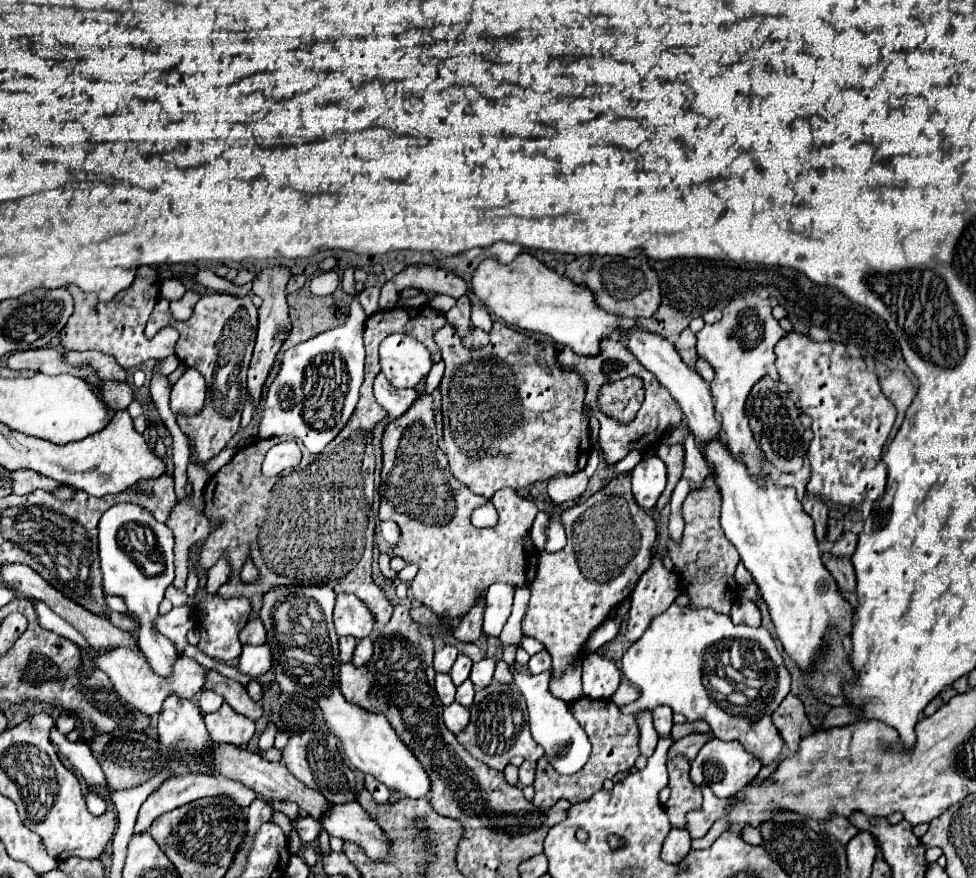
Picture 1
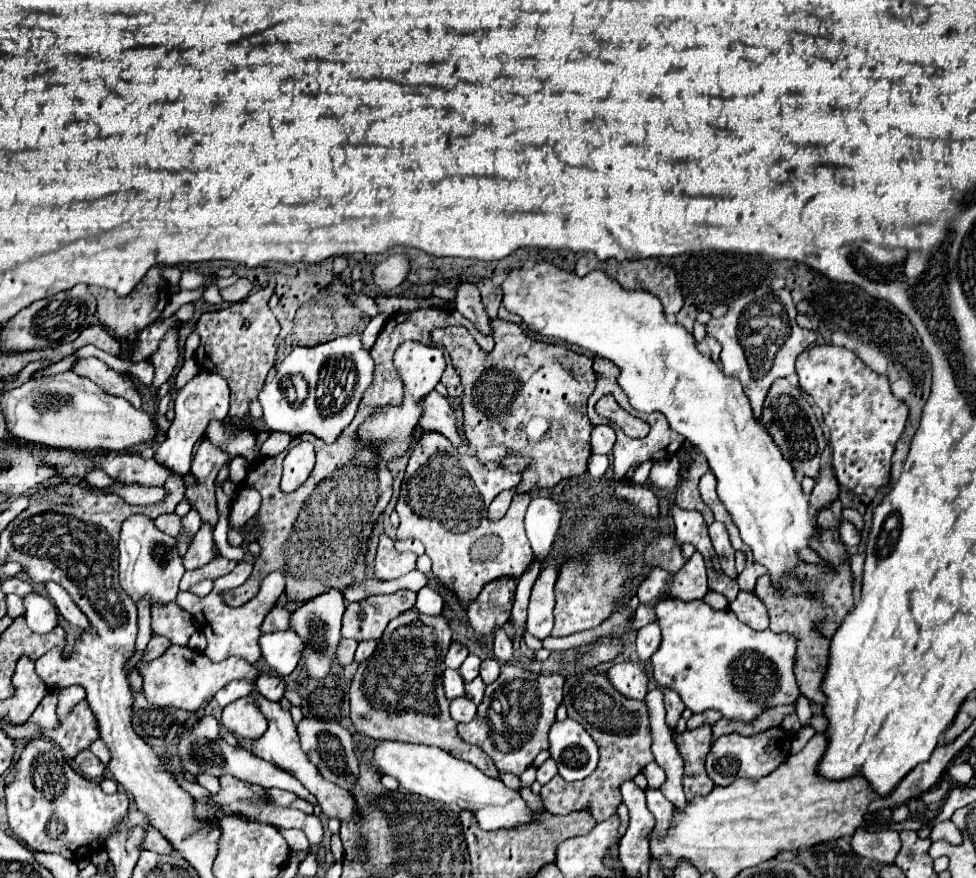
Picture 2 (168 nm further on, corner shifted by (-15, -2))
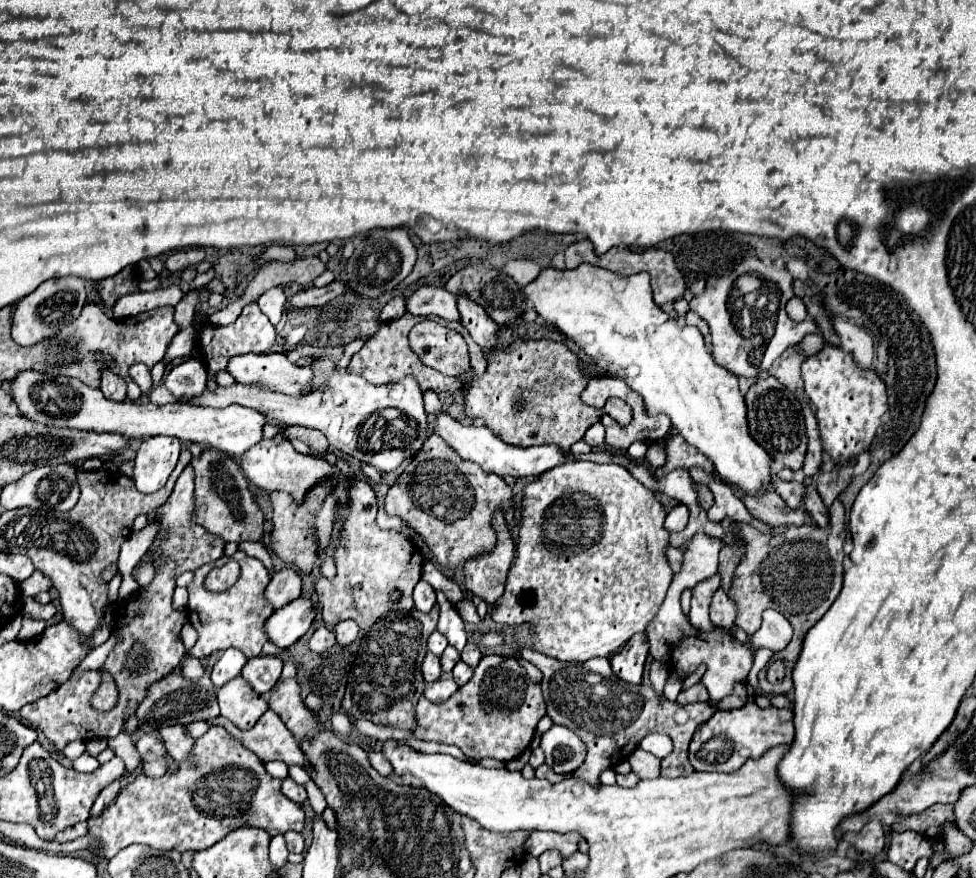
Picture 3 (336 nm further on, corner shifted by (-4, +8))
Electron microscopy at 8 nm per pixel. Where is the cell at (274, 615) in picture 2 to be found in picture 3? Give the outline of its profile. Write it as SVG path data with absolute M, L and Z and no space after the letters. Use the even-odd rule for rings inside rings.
M291 567L277 571L265 589L265 597L275 609L287 605L299 595L301 595L301 575Z

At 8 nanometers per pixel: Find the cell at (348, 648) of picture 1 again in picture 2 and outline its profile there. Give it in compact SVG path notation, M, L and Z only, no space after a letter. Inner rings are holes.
M340 639L340 647L338 647L338 661L340 661L340 665L350 665L354 661L356 647L358 647L356 639Z

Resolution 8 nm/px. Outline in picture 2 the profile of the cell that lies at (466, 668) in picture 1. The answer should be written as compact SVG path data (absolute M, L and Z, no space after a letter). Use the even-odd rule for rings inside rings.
M468 655L468 657L466 657L466 661L464 661L462 667L460 667L460 675L464 677L466 683L470 683L472 679L478 677L480 663L482 663L482 661L480 661L480 657L476 657L476 655Z

